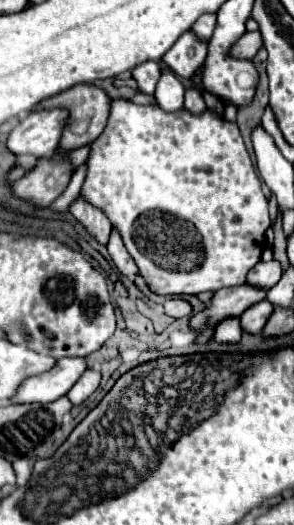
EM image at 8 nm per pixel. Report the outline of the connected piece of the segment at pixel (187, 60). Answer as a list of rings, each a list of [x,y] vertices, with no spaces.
[[[186,31],[170,51],[162,57],[162,61],[168,63],[168,67],[180,77],[190,79],[194,75],[194,69],[202,65],[202,61],[208,55],[208,41],[200,41],[192,31]]]

